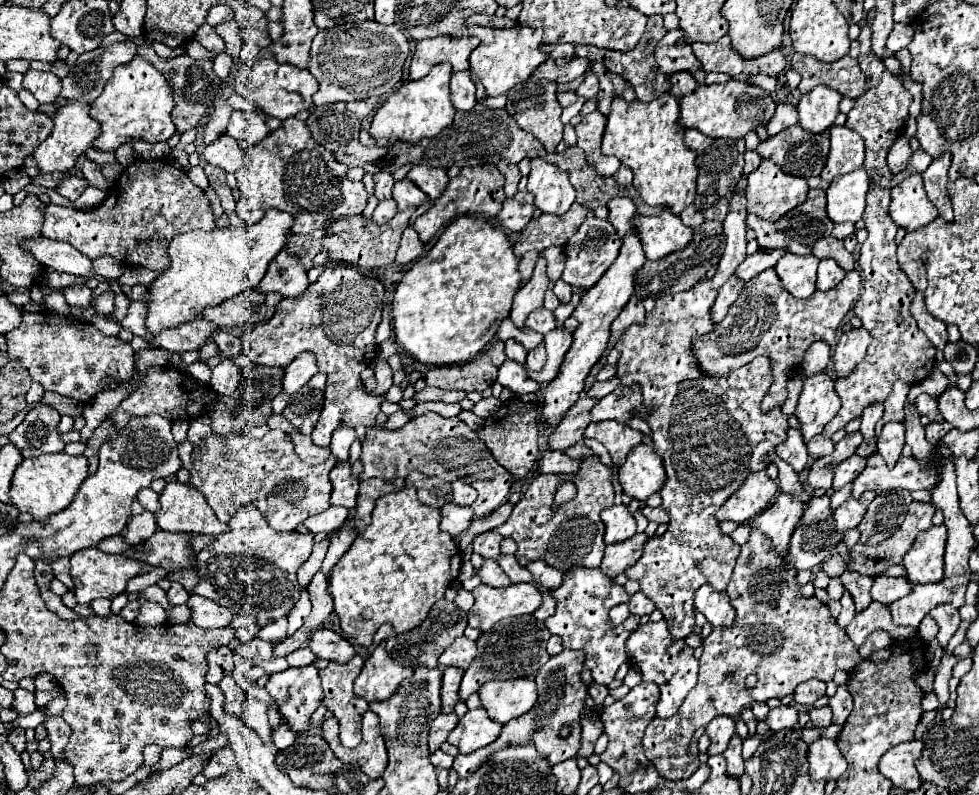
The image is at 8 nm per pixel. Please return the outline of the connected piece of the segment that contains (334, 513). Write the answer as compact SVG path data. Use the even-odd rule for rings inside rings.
M330 506L328 510L310 516L304 526L312 532L312 534L332 534L334 530L338 530L348 518L348 510L344 506Z

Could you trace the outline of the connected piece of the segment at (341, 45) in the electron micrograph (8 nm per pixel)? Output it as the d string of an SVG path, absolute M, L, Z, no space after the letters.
M368 20L320 30L312 42L308 68L320 82L320 90L314 94L314 106L366 100L370 96L386 98L402 80L402 66L408 54L410 42L396 26L384 26Z

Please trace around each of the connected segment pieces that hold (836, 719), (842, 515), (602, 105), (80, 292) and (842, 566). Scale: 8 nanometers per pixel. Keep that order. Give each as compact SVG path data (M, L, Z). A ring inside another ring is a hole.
M838 686L838 690L836 690L836 694L830 698L830 708L832 708L832 712L834 712L834 716L832 716L832 724L838 724L838 726L842 726L844 722L846 722L846 718L850 716L850 712L852 712L852 694L846 690L846 686Z
M864 492L860 498L848 498L844 504L840 504L836 510L834 510L834 520L836 520L836 528L838 532L846 532L850 528L856 528L864 514L866 514L866 508L868 504L874 500L874 492Z
M592 64L592 72L596 72L596 76L600 78L600 94L598 94L597 110L602 114L610 114L612 98L614 96L622 96L626 86L626 80L622 80L620 76L612 74L610 70L604 68L604 64Z
M74 284L74 286L64 288L64 296L66 296L66 302L70 306L86 308L92 302L92 290L86 284Z
M834 552L834 554L832 554L832 558L830 558L830 560L826 560L826 562L822 564L822 570L824 570L830 578L838 578L838 576L842 576L842 574L846 572L846 569L846 562L842 560L842 556L840 556L838 552Z

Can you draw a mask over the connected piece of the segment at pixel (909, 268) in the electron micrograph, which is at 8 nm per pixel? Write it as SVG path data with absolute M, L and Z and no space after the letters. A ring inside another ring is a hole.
M922 260L906 262L906 264L902 264L902 270L904 270L904 274L910 278L912 286L914 286L918 292L924 292L924 290L926 290L926 266L924 266Z

